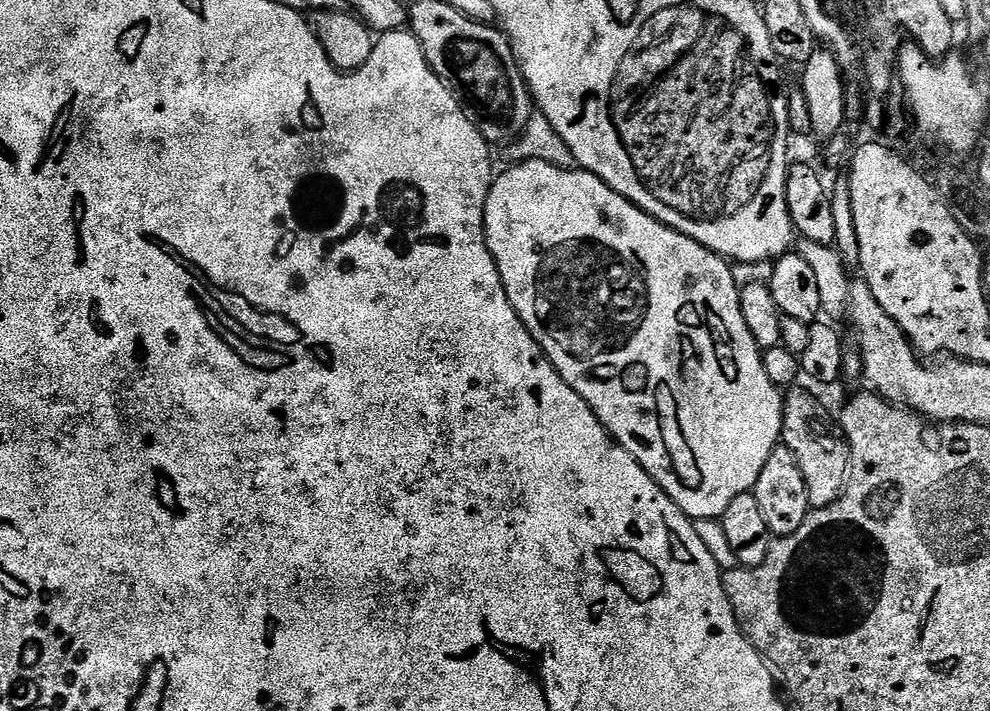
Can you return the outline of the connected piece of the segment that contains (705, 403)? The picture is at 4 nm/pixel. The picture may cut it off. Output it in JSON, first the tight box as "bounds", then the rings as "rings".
{"bounds":[484,160,785,521],"rings":[[[525,160],[523,162],[513,163],[511,166],[513,168],[506,169],[501,176],[499,173],[492,181],[492,189],[484,207],[484,236],[488,239],[488,249],[498,266],[498,274],[502,278],[502,286],[506,290],[506,294],[510,298],[514,310],[522,318],[522,322],[530,330],[530,334],[536,339],[538,346],[548,355],[549,362],[556,367],[560,377],[591,406],[594,415],[608,429],[609,436],[617,444],[621,444],[656,479],[656,485],[689,518],[693,521],[701,520],[702,518],[715,520],[723,516],[726,506],[730,506],[730,502],[734,502],[734,498],[738,498],[738,494],[752,492],[755,489],[756,483],[758,482],[758,474],[762,474],[762,466],[766,466],[766,458],[770,458],[770,454],[775,450],[776,445],[781,443],[780,435],[782,434],[782,418],[784,417],[785,402],[785,397],[783,395],[780,396],[782,394],[781,389],[766,374],[766,368],[763,365],[762,350],[754,342],[754,334],[750,334],[750,330],[746,326],[746,318],[742,318],[742,306],[740,305],[741,285],[739,283],[736,284],[736,276],[732,273],[733,265],[725,260],[724,257],[719,256],[717,252],[711,252],[706,246],[694,242],[686,234],[682,234],[678,230],[666,226],[661,220],[655,220],[654,217],[646,214],[638,205],[631,204],[625,196],[618,194],[610,186],[606,186],[606,182],[602,182],[602,178],[598,178],[593,172],[583,171],[579,167],[559,168],[558,166],[550,166],[550,162],[542,162],[541,160]]]}

